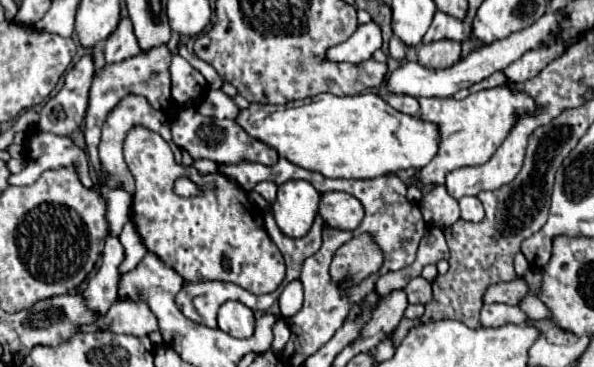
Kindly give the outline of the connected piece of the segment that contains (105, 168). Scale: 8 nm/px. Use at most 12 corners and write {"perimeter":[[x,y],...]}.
{"perimeter":[[143,96],[123,98],[107,116],[99,144],[97,186],[123,188],[135,182],[123,160],[123,140],[135,126],[169,142],[169,118]]}

